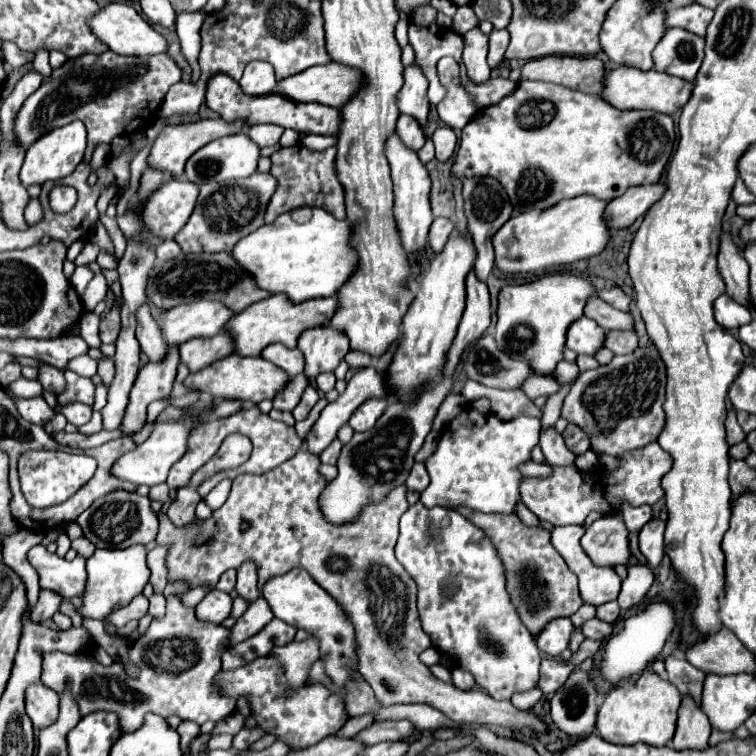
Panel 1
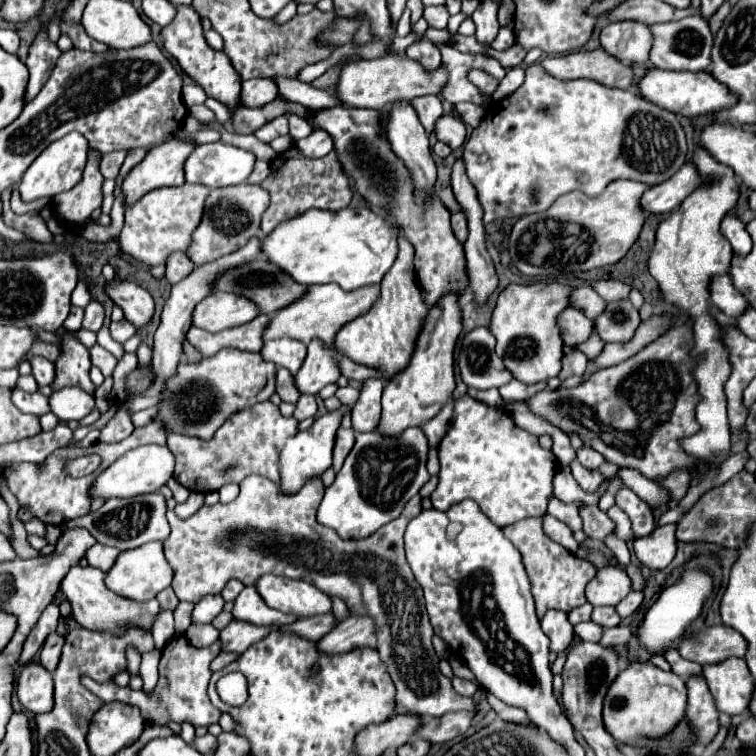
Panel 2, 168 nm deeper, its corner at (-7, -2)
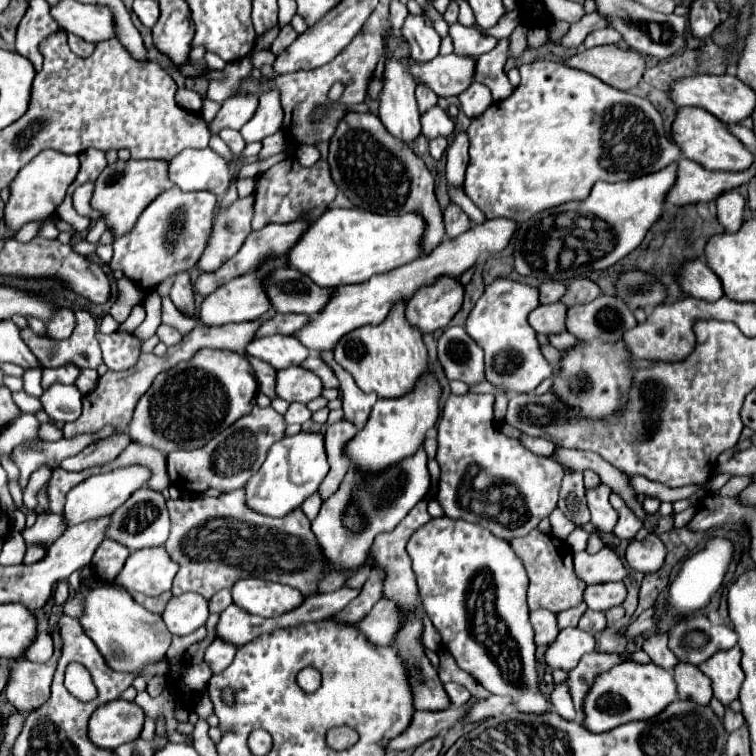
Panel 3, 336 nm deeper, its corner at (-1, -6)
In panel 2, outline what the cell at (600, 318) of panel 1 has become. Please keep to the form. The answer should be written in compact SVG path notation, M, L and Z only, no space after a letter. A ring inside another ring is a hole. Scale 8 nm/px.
M583 285L583 287L575 287L575 289L571 291L569 307L577 307L577 309L581 309L589 319L595 319L595 315L599 315L599 311L603 311L605 301L599 299L599 295L595 295L595 291L591 291L591 287Z

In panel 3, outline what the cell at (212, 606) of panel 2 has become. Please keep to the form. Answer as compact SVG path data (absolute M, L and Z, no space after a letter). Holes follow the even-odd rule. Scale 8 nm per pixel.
M183 593L173 597L165 611L165 625L173 635L189 635L195 629L203 627L209 617L209 601L197 593Z

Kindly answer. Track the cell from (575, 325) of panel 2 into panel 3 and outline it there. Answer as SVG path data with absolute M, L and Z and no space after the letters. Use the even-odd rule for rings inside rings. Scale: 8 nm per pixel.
M563 303L539 305L529 315L529 323L537 333L559 335L565 331L565 315L567 315L567 307Z

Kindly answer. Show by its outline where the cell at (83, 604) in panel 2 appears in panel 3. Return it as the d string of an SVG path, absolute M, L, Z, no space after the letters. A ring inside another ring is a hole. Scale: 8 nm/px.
M81 585L79 595L83 597L83 615L79 617L79 623L109 667L115 671L139 671L143 665L165 657L173 635L159 613L147 611L127 591L113 585Z

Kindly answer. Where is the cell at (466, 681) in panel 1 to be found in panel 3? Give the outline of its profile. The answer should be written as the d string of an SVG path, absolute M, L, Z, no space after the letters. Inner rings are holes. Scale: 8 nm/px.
M445 683L445 691L447 691L453 707L465 707L471 699L471 693L459 683Z

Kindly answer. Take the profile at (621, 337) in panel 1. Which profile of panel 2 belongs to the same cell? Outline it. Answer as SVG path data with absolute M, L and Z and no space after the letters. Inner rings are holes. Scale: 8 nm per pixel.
M629 299L613 301L607 303L605 311L595 319L595 333L605 343L625 343L631 339L639 323L639 311L631 305Z

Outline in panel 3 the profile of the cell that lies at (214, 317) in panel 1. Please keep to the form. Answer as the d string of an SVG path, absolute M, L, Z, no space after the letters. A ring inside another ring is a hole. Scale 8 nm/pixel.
M273 263L261 267L259 271L255 273L249 273L249 275L243 275L243 277L237 277L233 279L231 283L219 287L215 293L211 293L209 297L203 299L201 307L199 307L199 323L201 325L207 325L207 327L215 327L215 325L225 325L225 323L243 323L243 321L255 321L259 319L261 315L265 315L269 311L269 299L267 295L263 293L261 289L261 279L263 279L263 273L271 267Z

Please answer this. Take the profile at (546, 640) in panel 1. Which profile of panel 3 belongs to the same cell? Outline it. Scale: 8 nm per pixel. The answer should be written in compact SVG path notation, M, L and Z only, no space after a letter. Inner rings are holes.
M545 609L533 611L531 613L531 625L535 629L535 643L539 647L547 647L549 643L553 643L553 639L557 639L559 627L557 627L557 615Z

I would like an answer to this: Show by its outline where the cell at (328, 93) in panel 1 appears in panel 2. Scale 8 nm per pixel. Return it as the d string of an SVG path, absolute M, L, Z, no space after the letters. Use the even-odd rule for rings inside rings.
M385 55L371 61L357 61L343 65L335 95L349 107L367 107L367 109L383 111L399 99L411 101L419 95L429 95L429 93L437 95L445 87L447 79L449 79L449 71L443 63L437 69L427 71L419 61L409 59L407 55Z

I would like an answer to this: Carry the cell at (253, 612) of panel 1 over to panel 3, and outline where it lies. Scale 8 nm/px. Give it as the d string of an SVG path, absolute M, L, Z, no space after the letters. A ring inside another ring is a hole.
M215 639L205 651L205 663L211 667L213 673L221 673L231 665L235 653L237 653L237 645L225 643L223 639Z

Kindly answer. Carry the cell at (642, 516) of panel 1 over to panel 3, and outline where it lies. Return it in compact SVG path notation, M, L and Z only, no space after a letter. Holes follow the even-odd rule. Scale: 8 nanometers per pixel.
M611 495L611 505L613 505L613 509L617 509L617 513L619 513L619 521L617 521L613 533L615 533L619 539L629 539L629 541L635 539L637 531L643 527L641 519L637 519L637 517L633 515L633 511L631 511L629 507L625 507L625 501L623 501L619 495Z

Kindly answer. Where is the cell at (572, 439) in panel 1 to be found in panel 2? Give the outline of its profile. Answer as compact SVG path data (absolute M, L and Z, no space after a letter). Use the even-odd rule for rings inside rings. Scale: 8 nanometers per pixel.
M587 445L577 451L577 459L579 459L579 463L581 463L583 467L587 467L587 469L599 469L601 463L605 461L603 455L599 455L597 451L593 451L593 449L587 447Z

